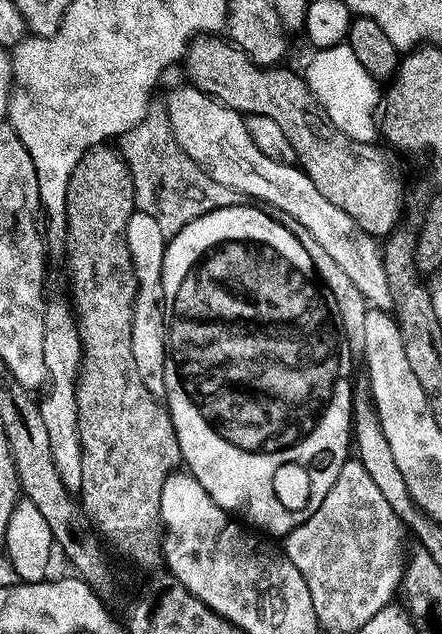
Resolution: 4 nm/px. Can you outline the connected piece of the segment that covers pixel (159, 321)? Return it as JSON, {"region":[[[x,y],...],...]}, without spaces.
{"region":[[[139,210],[132,213],[126,226],[126,242],[130,246],[130,258],[136,275],[136,301],[132,311],[132,329],[130,330],[130,350],[134,350],[134,366],[138,366],[138,374],[142,374],[142,382],[146,390],[154,394],[164,391],[164,375],[166,374],[166,313],[164,310],[164,287],[162,286],[162,262],[166,237],[150,218],[150,214]]]}

